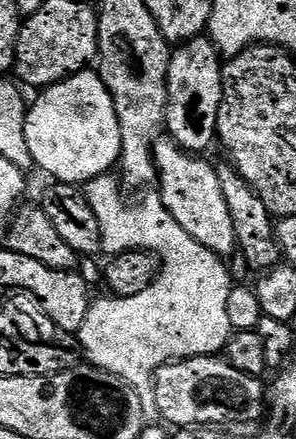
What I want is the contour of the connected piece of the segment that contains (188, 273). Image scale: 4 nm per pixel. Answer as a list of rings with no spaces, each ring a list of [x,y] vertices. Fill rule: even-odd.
[[[109,173],[84,184],[83,190],[91,209],[95,209],[95,218],[99,220],[102,252],[148,251],[157,257],[159,270],[154,283],[147,285],[143,293],[135,293],[135,297],[109,301],[113,303],[107,304],[101,315],[89,314],[87,321],[83,321],[75,333],[84,358],[92,366],[131,384],[139,393],[143,413],[153,417],[157,415],[157,402],[153,399],[151,384],[153,376],[164,363],[176,363],[179,359],[190,359],[196,355],[217,355],[226,350],[226,343],[234,334],[231,320],[227,317],[227,297],[235,284],[229,275],[226,260],[199,245],[199,241],[195,241],[195,237],[191,237],[191,233],[187,233],[187,229],[183,229],[183,225],[179,225],[171,213],[167,213],[160,194],[143,196],[137,203],[136,211],[125,204],[122,184]]]

